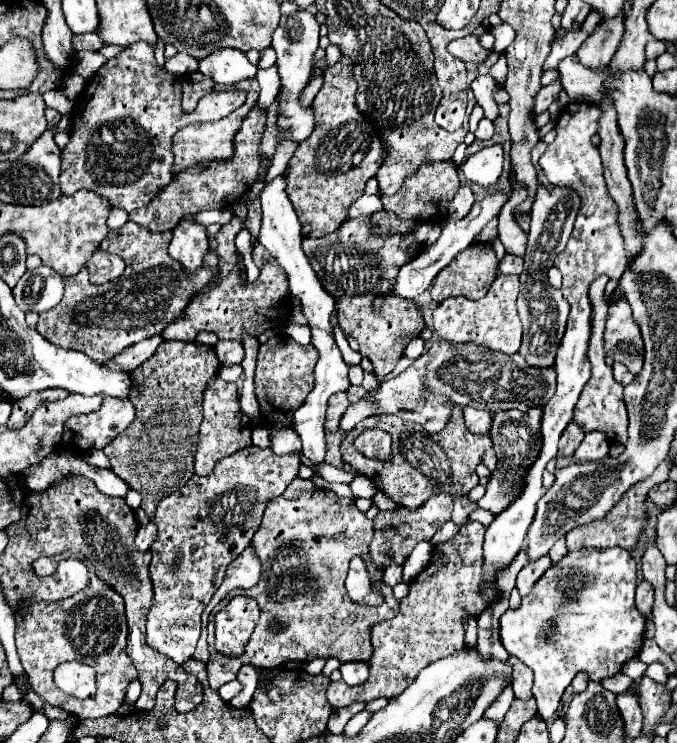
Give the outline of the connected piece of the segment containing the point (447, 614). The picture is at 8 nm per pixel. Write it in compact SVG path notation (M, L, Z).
M453 496L453 522L459 526L459 532L451 540L435 546L429 566L409 584L409 594L401 600L397 616L387 620L383 626L373 628L369 680L359 686L347 686L343 680L329 684L327 700L335 710L341 710L353 702L393 698L413 682L421 668L463 648L467 616L479 616L487 606L481 592L485 566L485 526L469 518L469 514L477 508L477 502L471 502L467 496Z

